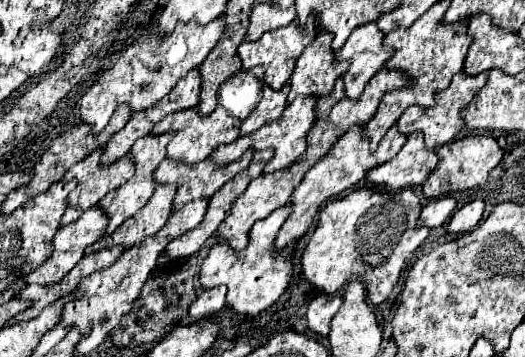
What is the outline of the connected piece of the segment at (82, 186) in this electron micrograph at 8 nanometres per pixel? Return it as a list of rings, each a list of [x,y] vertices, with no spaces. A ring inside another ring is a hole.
[[[102,147],[92,151],[84,161],[70,167],[64,179],[78,179],[76,189],[68,197],[68,209],[62,217],[62,225],[78,219],[88,207],[96,205],[108,191],[124,185],[134,175],[134,161],[130,157],[118,159],[112,165],[100,165]]]

